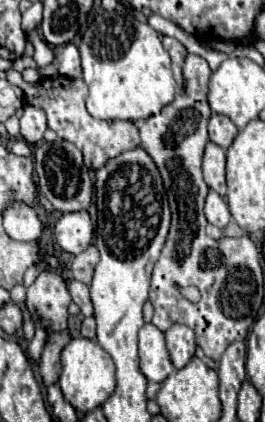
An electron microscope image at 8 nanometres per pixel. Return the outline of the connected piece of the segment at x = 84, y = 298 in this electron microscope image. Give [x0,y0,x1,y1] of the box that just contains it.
[68,280,92,316]

